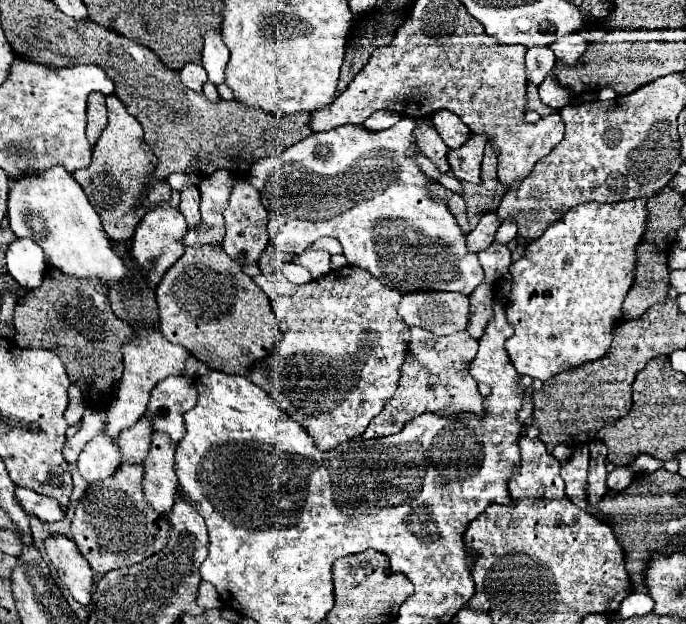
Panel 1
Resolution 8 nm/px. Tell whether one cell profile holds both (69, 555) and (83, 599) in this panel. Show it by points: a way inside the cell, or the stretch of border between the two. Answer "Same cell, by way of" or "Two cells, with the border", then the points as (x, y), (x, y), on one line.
Same cell, by way of (78, 577)

